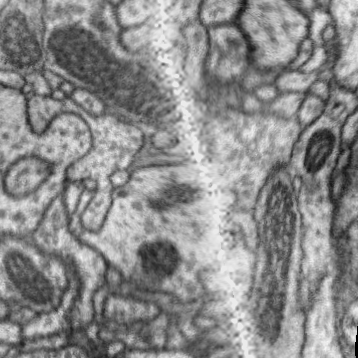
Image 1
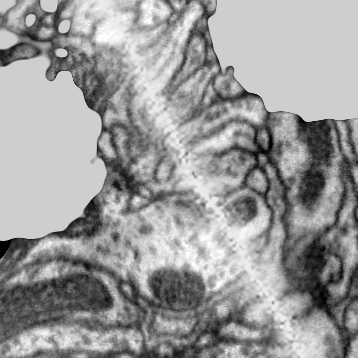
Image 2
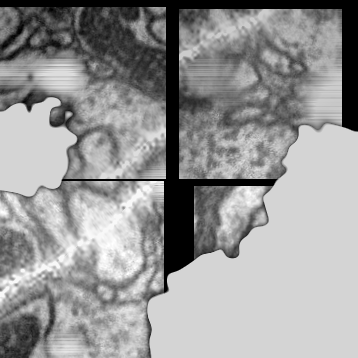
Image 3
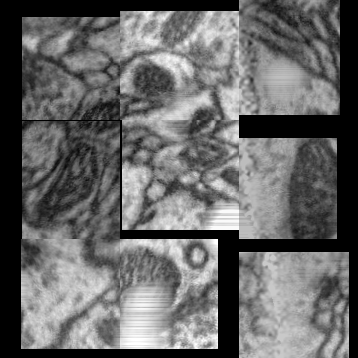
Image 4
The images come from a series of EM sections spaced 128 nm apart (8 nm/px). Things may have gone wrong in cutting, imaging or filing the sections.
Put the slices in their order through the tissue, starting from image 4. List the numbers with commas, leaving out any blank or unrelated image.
4, 2, 1, 3

